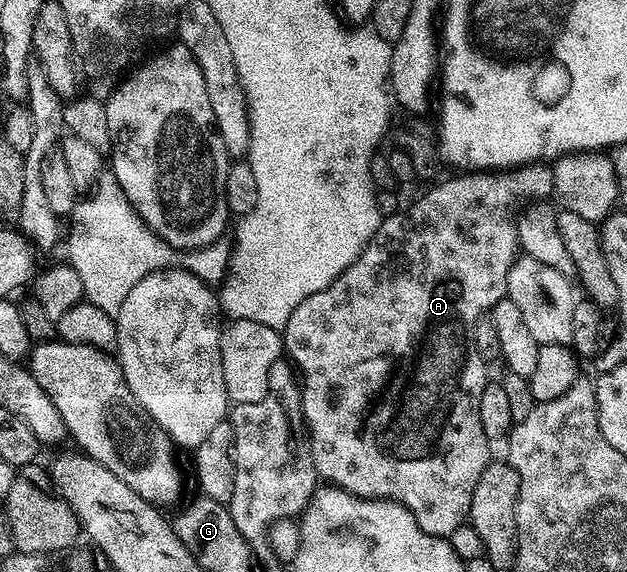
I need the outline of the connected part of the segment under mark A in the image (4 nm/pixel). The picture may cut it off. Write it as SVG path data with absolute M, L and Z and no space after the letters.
M543 162L521 166L506 174L455 174L452 180L433 185L408 208L406 205L397 214L382 217L379 228L361 255L336 280L329 282L325 290L309 294L309 298L305 298L305 302L289 314L289 322L281 329L282 347L301 381L301 420L311 439L311 461L320 481L342 488L353 496L360 496L362 500L397 502L405 506L413 518L417 518L417 526L421 526L421 530L430 536L449 538L453 530L468 523L473 506L473 489L477 487L481 474L485 474L485 466L493 459L492 441L487 440L485 430L481 430L481 390L485 390L489 383L489 364L481 358L481 354L477 354L473 330L477 318L488 315L491 307L507 295L509 270L521 252L515 211L522 204L530 205L542 201L547 195L550 197L554 191L553 171Z

